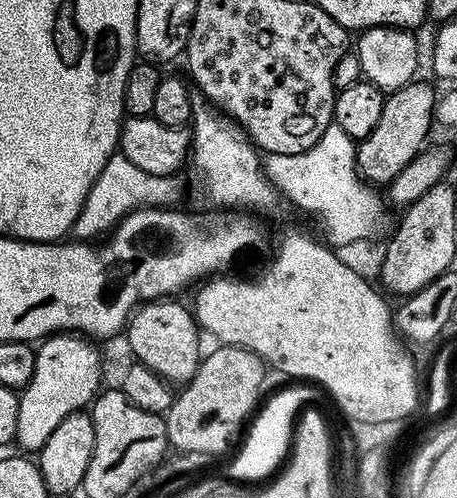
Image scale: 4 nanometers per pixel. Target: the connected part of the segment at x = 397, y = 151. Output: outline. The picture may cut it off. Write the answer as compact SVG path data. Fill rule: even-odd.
M421 80L410 82L404 88L385 95L380 112L380 121L372 128L369 136L357 143L358 172L367 183L382 188L408 167L424 147L426 137L430 134L430 126L435 125L434 103L436 93Z

